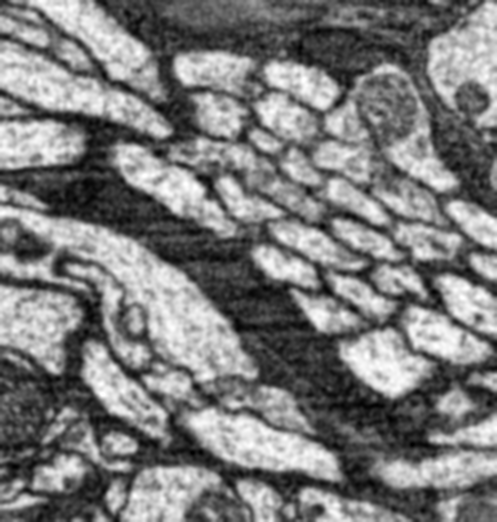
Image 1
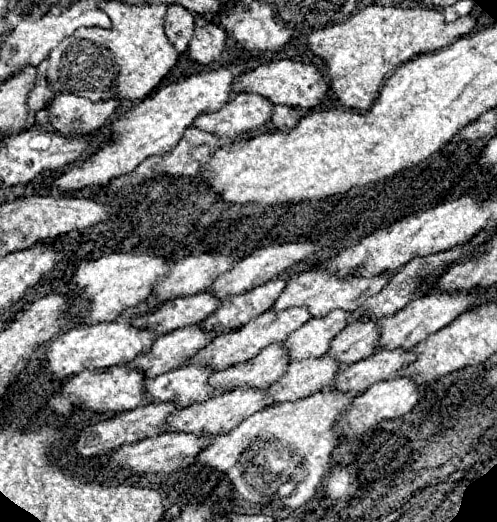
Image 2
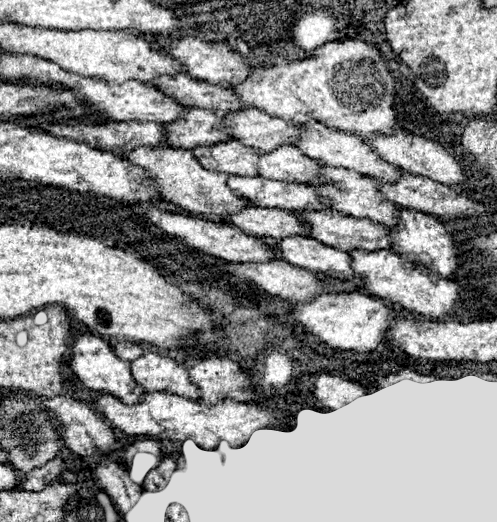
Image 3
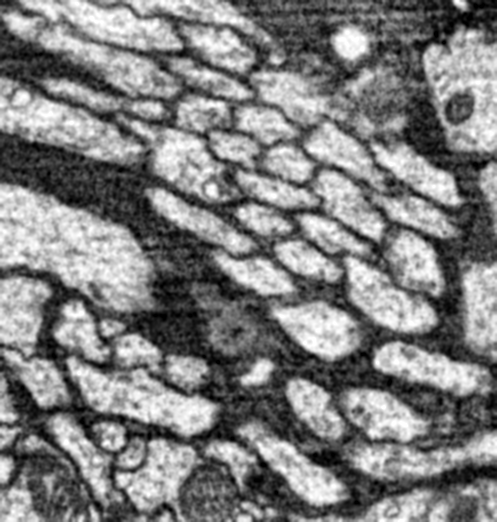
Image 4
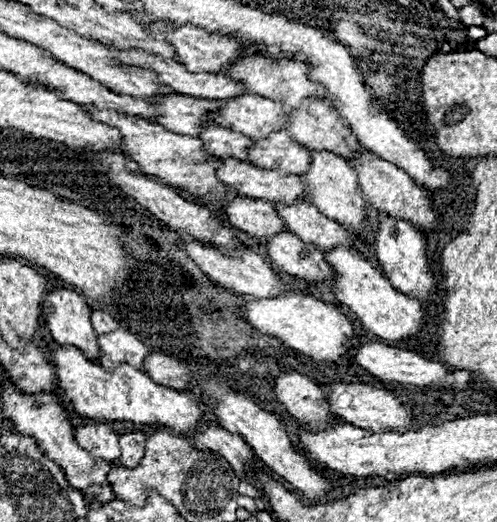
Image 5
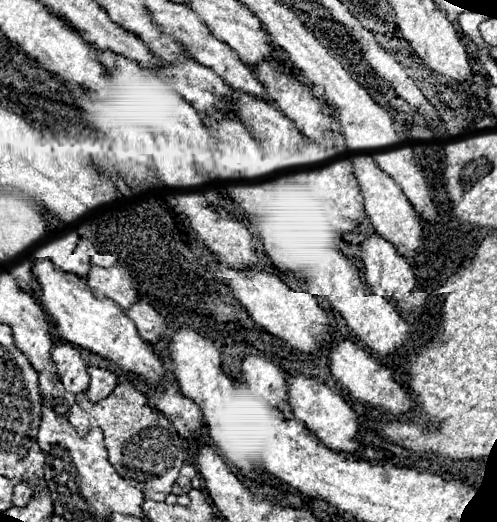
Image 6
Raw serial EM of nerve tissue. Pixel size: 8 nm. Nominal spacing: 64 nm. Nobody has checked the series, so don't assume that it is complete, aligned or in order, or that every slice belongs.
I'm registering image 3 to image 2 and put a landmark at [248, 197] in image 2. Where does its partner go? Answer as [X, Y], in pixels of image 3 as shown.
[209, 311]

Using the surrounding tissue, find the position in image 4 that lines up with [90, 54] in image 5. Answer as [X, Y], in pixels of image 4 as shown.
[79, 47]

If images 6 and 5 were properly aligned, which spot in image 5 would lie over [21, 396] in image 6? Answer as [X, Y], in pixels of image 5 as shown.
[52, 489]

